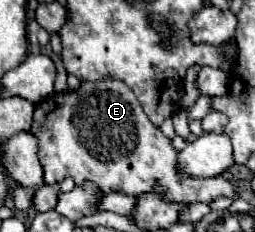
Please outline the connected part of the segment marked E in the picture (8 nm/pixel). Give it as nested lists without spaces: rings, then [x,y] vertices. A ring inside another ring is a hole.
[[[99,79],[95,83],[83,81],[79,89],[75,91],[63,91],[53,93],[47,99],[43,99],[35,107],[33,125],[29,129],[39,141],[39,161],[43,167],[43,183],[53,185],[61,183],[65,177],[71,177],[77,187],[81,187],[85,181],[99,183],[99,191],[103,193],[125,193],[125,195],[141,195],[149,189],[159,189],[167,201],[205,201],[211,203],[219,197],[233,197],[235,185],[227,181],[225,177],[211,177],[211,179],[199,179],[193,175],[179,175],[175,171],[175,159],[179,159],[179,151],[173,147],[171,139],[161,133],[157,125],[153,125],[139,101],[135,99],[135,93],[119,79]]]

